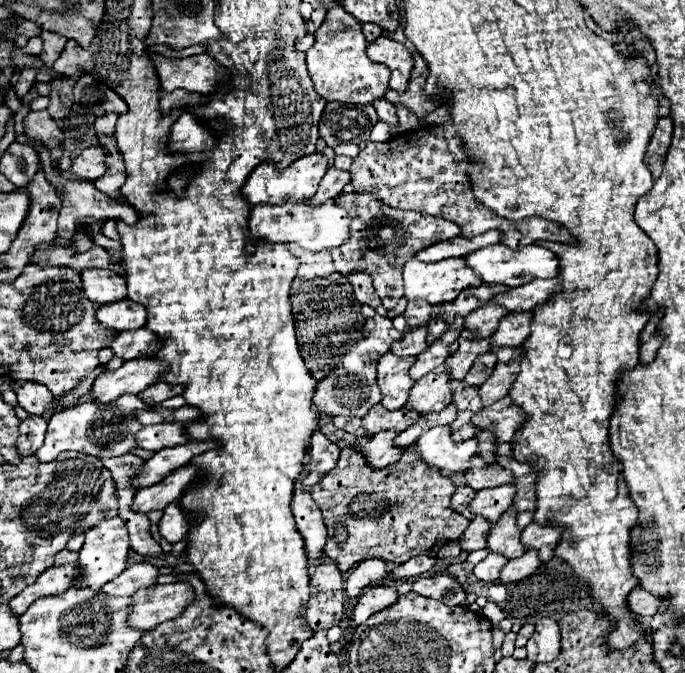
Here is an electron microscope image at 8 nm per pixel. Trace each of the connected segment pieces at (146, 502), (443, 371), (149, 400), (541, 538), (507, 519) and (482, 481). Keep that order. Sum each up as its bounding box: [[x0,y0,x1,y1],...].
[[131,466,195,512],[407,364,451,414],[137,382,183,408],[521,522,561,562],[487,510,525,558],[463,458,511,490]]

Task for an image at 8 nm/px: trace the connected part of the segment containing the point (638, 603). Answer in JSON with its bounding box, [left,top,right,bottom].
[627,588,663,618]

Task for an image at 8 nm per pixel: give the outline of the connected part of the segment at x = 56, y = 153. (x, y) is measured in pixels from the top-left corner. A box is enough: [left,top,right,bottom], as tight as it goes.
[23,110,63,162]

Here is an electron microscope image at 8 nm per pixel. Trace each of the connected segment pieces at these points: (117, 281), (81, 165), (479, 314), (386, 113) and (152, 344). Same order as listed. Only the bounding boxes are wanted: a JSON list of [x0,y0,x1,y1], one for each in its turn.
[[81,268,127,304],[71,146,107,180],[465,302,509,340],[373,98,397,126],[111,328,159,360]]

